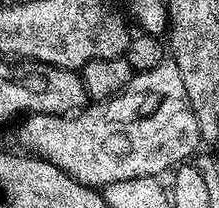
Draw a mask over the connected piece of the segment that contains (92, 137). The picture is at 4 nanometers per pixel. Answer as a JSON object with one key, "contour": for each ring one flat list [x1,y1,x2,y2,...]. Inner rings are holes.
{"contour":[[165,59,161,65,150,71,136,73,131,85,123,93,116,94,108,101,89,104,71,115,33,113,21,121,24,122,21,123,16,137,20,140,19,148,25,154,54,163,54,167,58,167,78,183,93,187,103,187,135,177,159,178,160,173,167,174,173,167,187,162,202,145,198,119,194,119,190,99,186,99,186,87,182,87,182,74,178,72,178,67,171,59],[151,101,160,101,153,113,148,110]]}

